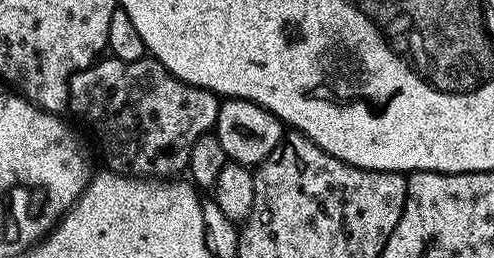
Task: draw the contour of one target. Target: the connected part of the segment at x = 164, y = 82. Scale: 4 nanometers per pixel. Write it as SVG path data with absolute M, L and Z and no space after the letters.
M103 58L98 62L86 68L83 72L78 72L71 80L71 94L69 97L70 111L75 111L89 127L95 131L97 139L103 143L103 152L107 155L107 160L112 169L117 172L124 173L129 176L138 176L140 178L175 178L180 175L181 169L191 158L191 147L196 138L204 136L205 133L214 129L217 122L217 114L219 113L220 97L214 92L205 90L204 88L194 88L192 84L186 84L183 80L178 80L176 76L172 76L169 70L165 70L165 66L161 66L161 62L144 58L137 62L121 62L114 58Z

